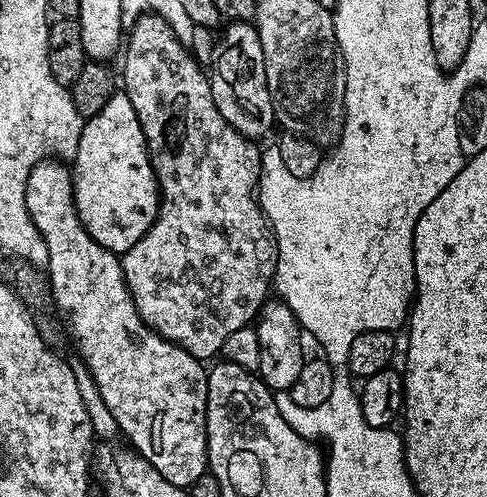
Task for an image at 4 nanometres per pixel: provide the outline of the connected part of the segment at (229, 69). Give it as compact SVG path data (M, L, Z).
M231 21L226 24L223 36L218 36L215 57L209 64L211 92L221 117L233 125L248 139L258 140L258 135L276 126L275 110L265 77L265 53L261 53L259 32L247 21Z

